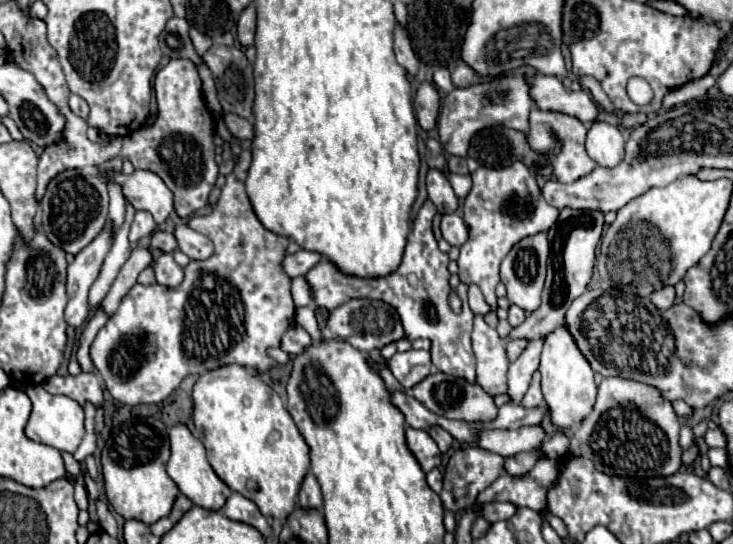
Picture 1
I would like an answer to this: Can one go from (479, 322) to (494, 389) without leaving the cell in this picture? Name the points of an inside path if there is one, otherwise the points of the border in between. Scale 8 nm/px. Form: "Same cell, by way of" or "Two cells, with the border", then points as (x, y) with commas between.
Same cell, by way of (479, 337), (489, 356)

